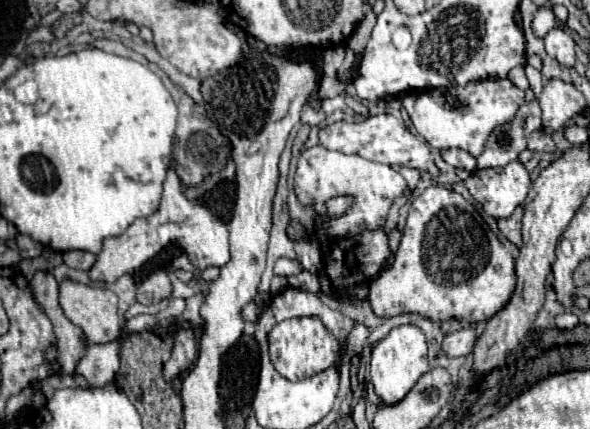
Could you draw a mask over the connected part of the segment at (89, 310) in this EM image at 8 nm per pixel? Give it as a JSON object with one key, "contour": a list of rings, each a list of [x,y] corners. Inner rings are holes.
{"contour":[[[64,279],[60,283],[60,305],[66,317],[86,331],[86,343],[108,343],[118,339],[120,335],[120,317],[116,311],[118,297],[106,287],[92,287],[84,283],[76,283],[72,279]]]}

